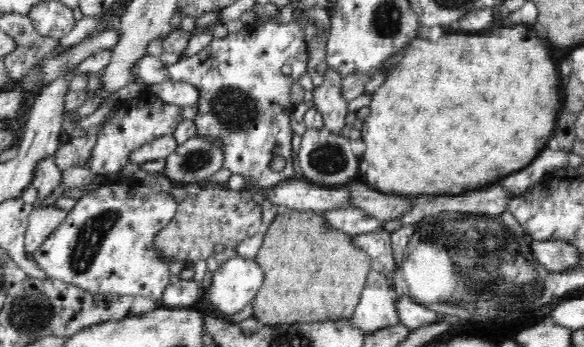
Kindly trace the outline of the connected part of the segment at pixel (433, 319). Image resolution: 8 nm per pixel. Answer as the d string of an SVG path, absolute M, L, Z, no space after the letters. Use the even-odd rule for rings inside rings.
M399 295L396 300L397 315L399 315L400 324L407 329L415 330L443 323L445 316L433 312L425 305L413 301L408 295Z

